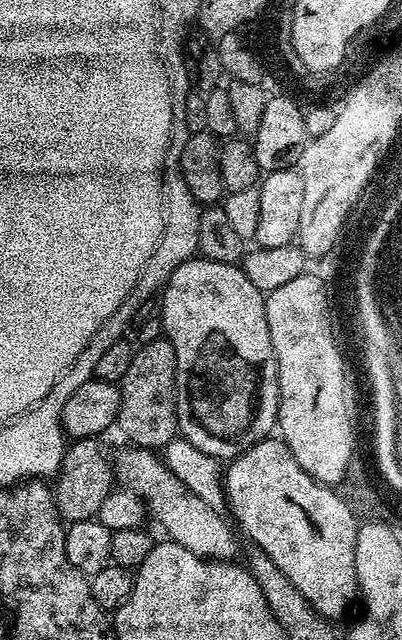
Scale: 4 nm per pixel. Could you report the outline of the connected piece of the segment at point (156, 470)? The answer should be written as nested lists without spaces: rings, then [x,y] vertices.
[[[136,447],[130,450],[130,453],[119,461],[119,469],[120,472],[121,469],[125,472],[124,484],[127,489],[144,501],[152,520],[154,517],[169,532],[166,534],[172,540],[178,541],[195,555],[210,561],[229,561],[236,558],[233,556],[237,553],[238,534],[230,522],[225,522],[226,518],[222,514],[211,511],[211,507],[207,507],[207,503],[203,503],[199,495],[190,493],[187,487],[183,487],[183,483],[175,479],[173,472],[166,467],[164,460],[156,452]]]

